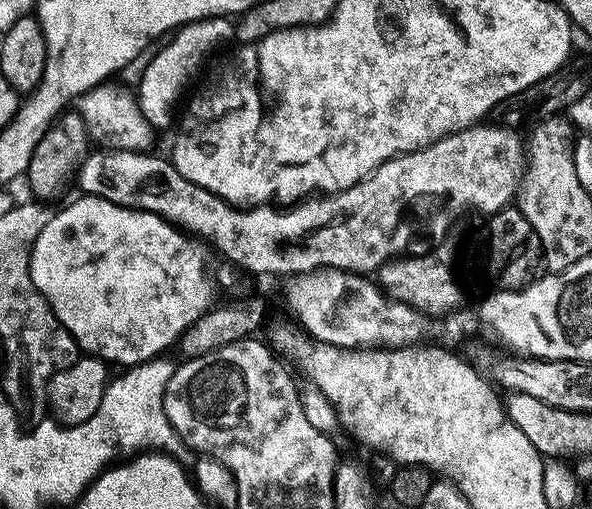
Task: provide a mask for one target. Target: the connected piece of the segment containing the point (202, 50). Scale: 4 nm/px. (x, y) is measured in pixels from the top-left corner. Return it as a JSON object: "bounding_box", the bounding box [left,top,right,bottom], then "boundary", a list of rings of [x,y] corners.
{"bounding_box":[137,17,233,129],"boundary":[[[212,17],[196,19],[193,23],[185,23],[178,28],[160,46],[157,57],[149,61],[149,69],[137,81],[137,98],[139,108],[147,115],[147,120],[156,129],[167,127],[171,123],[171,106],[179,99],[183,86],[191,79],[191,74],[203,63],[203,58],[214,49],[218,43],[223,43],[233,35],[233,23],[227,17]]]}

